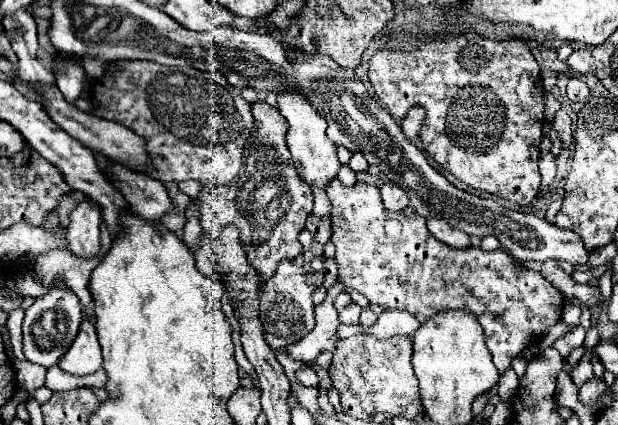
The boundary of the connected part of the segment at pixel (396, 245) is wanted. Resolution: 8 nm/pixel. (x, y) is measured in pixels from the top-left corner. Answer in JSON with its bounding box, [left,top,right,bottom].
[326,179,564,375]

